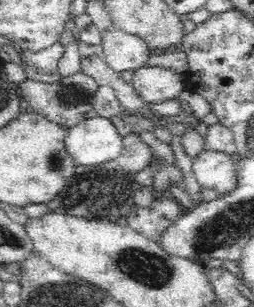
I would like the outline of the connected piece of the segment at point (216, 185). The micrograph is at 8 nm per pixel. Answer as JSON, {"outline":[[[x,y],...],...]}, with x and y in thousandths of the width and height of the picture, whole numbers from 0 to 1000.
{"outline":[[[795,489],[760,518],[764,580],[795,612],[827,612],[858,635],[898,629],[937,603],[929,521],[882,495]]]}

